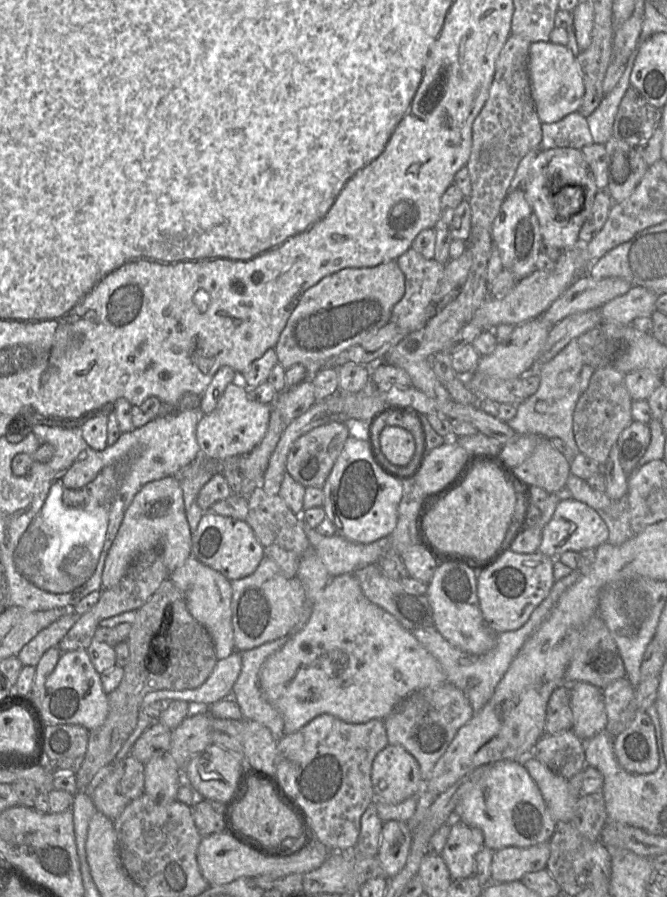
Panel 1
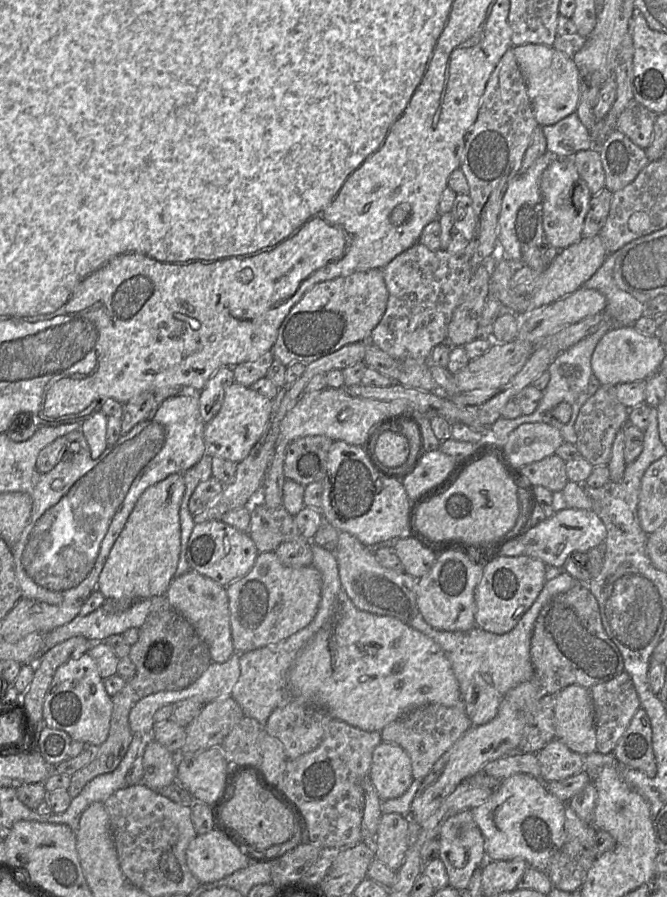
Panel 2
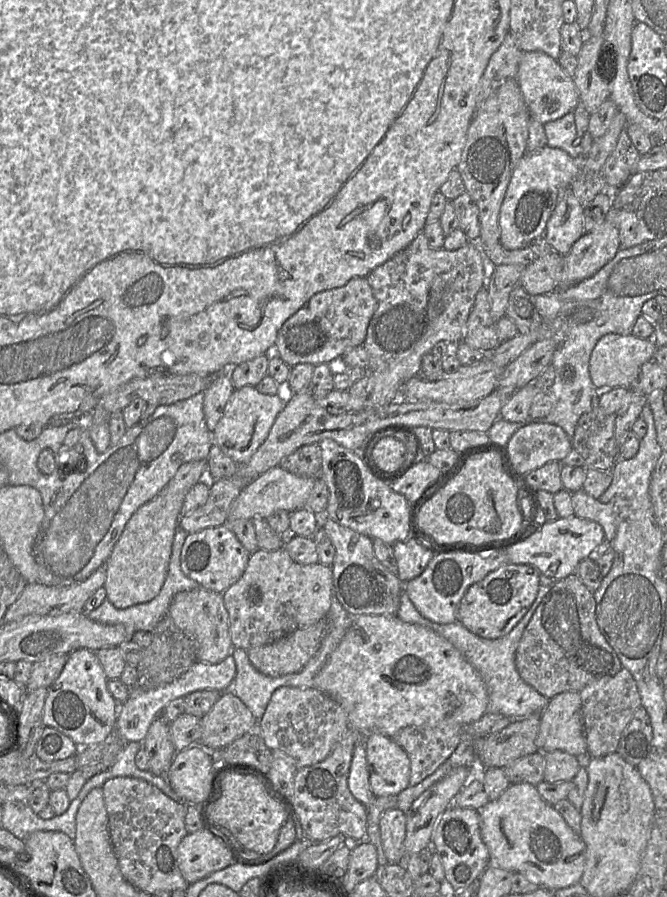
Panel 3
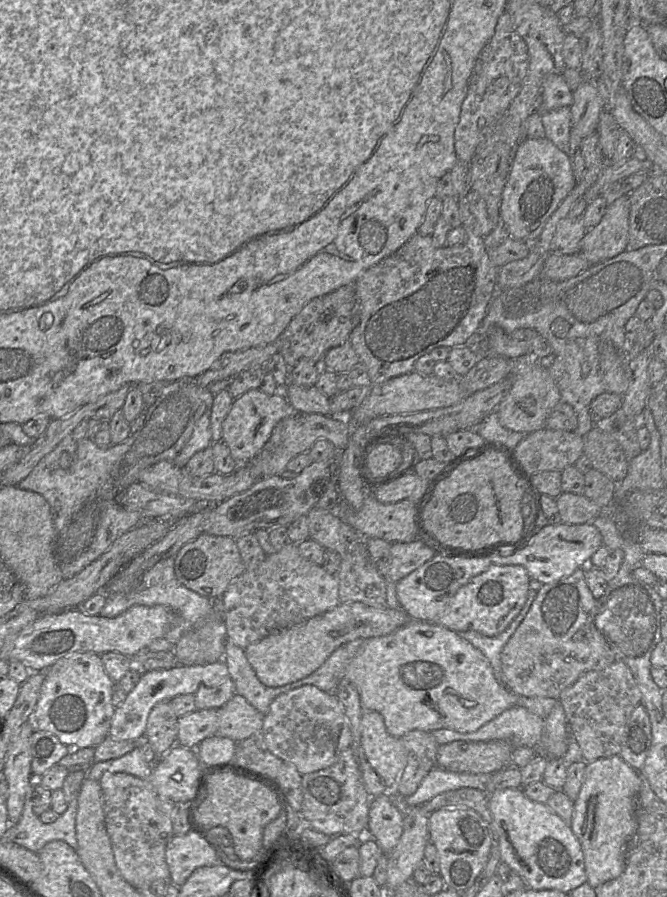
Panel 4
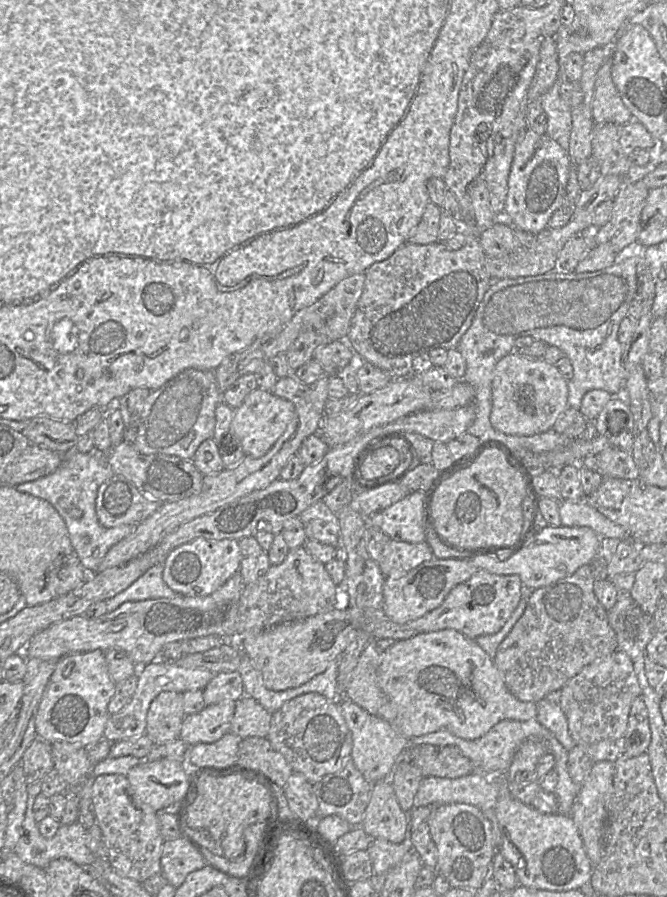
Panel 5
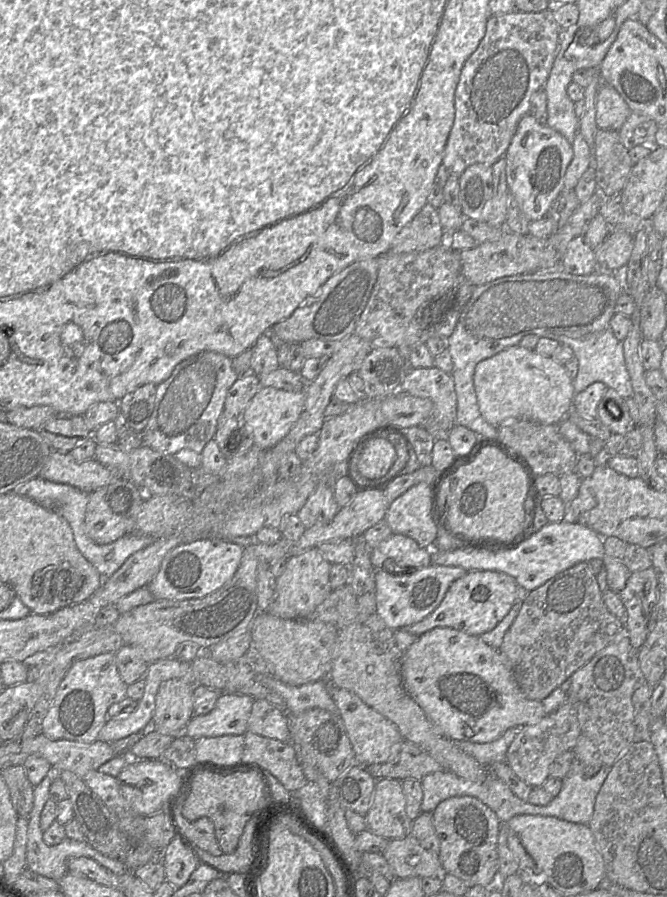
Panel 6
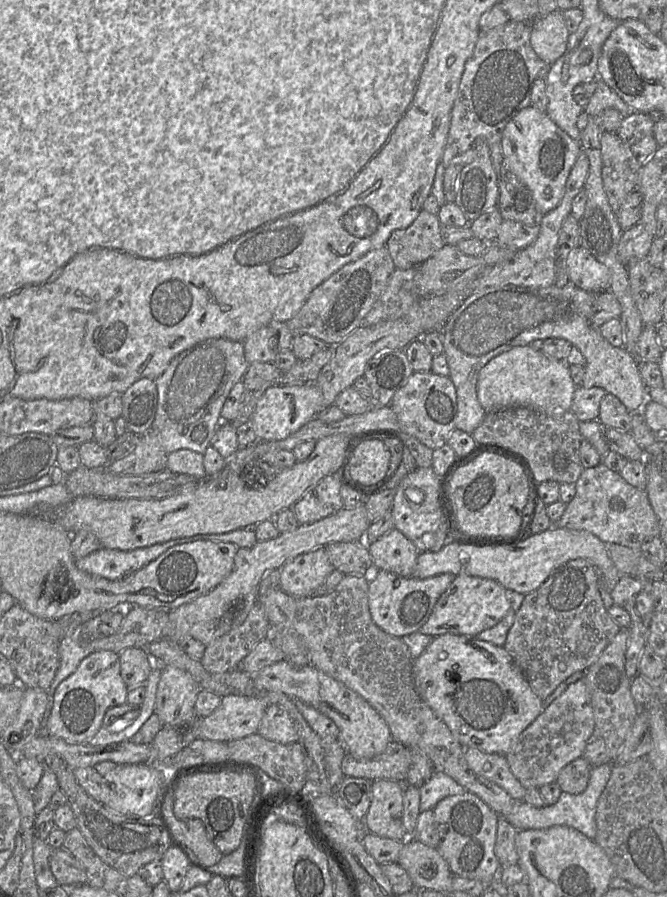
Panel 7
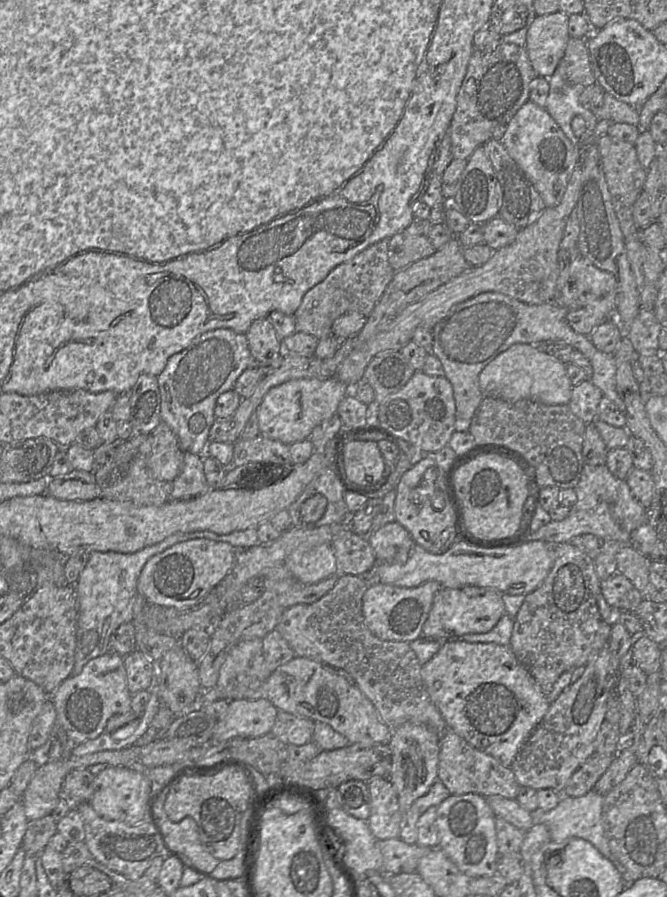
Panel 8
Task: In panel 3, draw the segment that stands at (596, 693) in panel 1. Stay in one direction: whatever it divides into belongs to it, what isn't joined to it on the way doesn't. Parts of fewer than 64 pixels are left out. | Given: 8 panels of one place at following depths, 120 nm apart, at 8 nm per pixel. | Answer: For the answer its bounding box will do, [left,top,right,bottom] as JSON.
[535,692,587,756]

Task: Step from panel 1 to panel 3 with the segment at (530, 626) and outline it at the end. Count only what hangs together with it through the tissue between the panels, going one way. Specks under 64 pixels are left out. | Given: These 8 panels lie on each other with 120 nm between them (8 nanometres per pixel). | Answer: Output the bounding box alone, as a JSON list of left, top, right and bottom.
[396,586,551,721]

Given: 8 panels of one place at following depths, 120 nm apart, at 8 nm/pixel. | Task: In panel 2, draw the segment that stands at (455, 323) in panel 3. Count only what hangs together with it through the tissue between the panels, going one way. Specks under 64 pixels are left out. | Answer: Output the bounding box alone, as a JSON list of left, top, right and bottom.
[369,242,475,361]

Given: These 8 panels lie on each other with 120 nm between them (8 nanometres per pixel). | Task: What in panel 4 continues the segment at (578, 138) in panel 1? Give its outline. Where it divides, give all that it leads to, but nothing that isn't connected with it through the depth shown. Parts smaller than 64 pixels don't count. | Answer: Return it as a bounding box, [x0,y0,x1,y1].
[540,107,572,155]

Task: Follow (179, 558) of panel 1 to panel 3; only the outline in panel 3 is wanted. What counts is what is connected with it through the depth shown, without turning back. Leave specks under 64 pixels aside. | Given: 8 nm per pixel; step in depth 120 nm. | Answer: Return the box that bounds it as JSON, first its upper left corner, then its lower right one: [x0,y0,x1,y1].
[104,462,207,608]

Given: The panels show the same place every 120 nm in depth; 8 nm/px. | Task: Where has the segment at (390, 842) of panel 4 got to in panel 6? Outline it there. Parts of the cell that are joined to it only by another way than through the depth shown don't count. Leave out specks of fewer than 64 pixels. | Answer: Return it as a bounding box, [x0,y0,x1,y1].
[364,778,413,840]

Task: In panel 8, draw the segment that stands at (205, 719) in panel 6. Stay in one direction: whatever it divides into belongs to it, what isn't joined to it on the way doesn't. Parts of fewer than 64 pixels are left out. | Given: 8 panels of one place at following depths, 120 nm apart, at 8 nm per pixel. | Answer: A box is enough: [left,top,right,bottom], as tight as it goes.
[212,699,278,740]

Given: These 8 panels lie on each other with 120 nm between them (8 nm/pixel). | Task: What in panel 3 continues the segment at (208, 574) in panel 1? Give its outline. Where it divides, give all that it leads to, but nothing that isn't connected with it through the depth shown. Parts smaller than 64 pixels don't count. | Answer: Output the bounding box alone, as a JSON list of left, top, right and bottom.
[169,587,234,664]

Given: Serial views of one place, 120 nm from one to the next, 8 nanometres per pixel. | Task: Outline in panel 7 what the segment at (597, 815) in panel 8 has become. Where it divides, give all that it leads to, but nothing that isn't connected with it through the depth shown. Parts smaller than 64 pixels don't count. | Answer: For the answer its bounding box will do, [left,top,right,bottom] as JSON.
[504,763,612,840]

